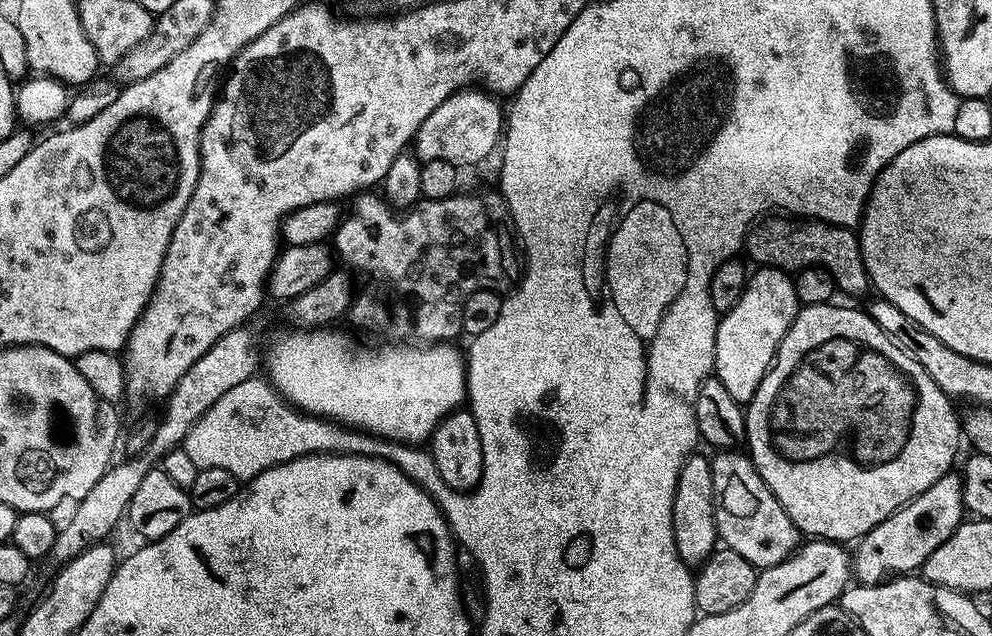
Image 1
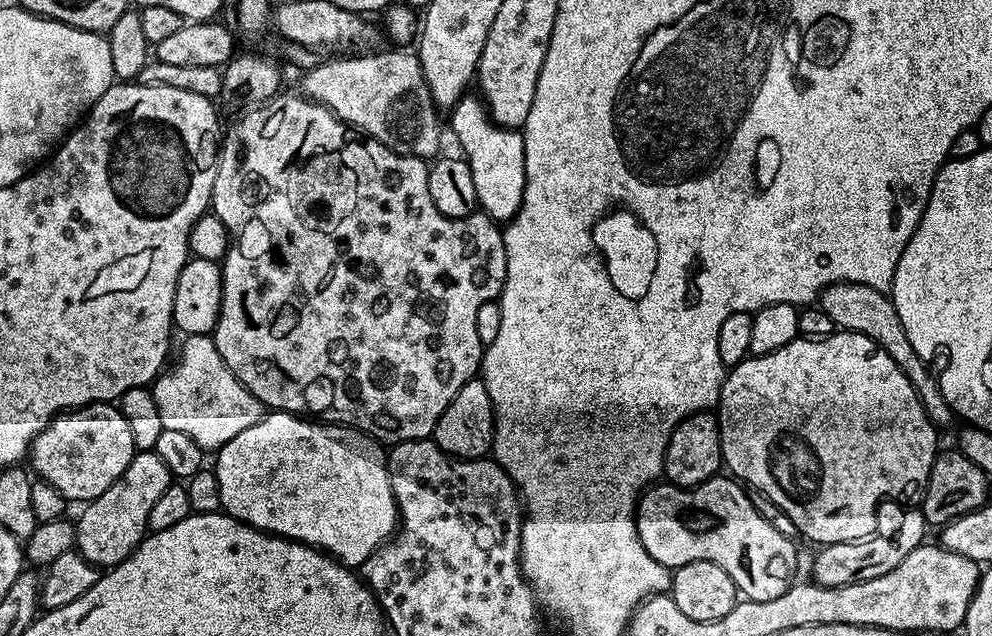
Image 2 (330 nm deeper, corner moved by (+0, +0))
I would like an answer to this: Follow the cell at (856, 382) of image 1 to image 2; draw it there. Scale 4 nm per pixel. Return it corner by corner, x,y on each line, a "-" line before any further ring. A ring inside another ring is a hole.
837,330
821,340
797,338
770,354
749,355
742,363
727,369
724,384
720,388
718,419
723,467
729,468
727,471
749,489
766,494
766,498
770,498
774,506
778,506
794,521
797,533
801,537
805,536
806,539
813,540
816,546
867,540
877,531
876,507
879,506
880,500
912,500
915,496
916,499
923,497
924,487
928,485
930,478
932,463
936,461
938,455
937,425
933,424
928,416
928,411
924,409
920,395
914,390
910,378
902,374
894,358
890,358
890,354
886,354
886,350
879,348
869,336
847,330

